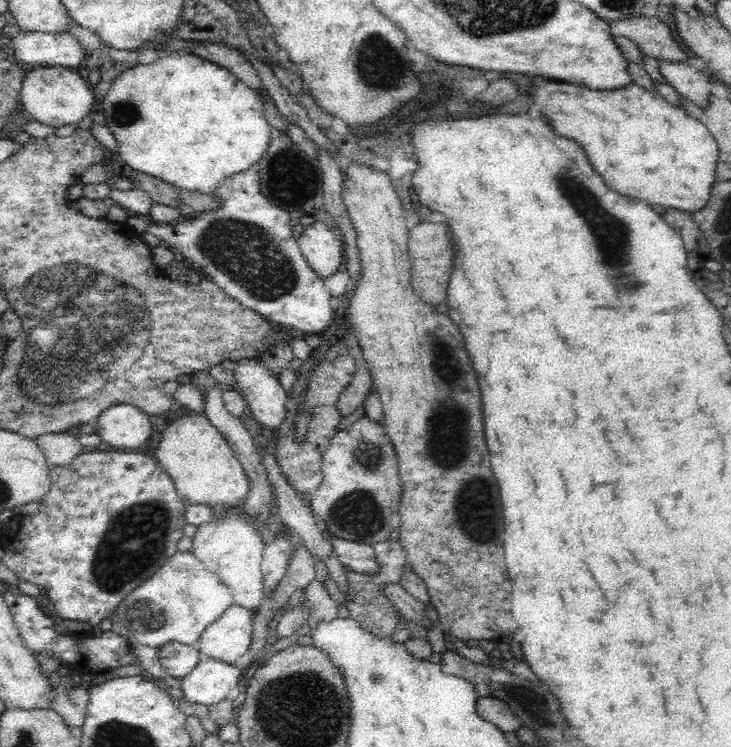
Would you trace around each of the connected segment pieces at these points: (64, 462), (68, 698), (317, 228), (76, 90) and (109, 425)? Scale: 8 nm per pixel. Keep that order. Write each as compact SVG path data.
M68 432L45 434L35 442L46 456L50 468L63 467L72 464L76 460L76 456L82 453L82 447L77 437Z
M77 686L70 694L60 689L56 696L56 702L51 708L65 720L69 727L78 726L80 728L85 721L88 703L89 692L86 686Z
M322 220L303 226L303 232L297 239L300 250L321 279L334 274L344 261L343 239Z
M62 66L60 68L38 68L26 74L19 102L27 118L42 123L51 131L67 124L78 124L84 120L94 106L94 93L91 86L86 86L86 80L78 76L78 72L68 72L68 69Z
M117 403L109 406L108 410L104 410L100 414L100 418L96 420L97 434L103 444L108 445L111 449L130 449L136 450L146 445L149 440L154 441L152 436L152 422L150 415L146 415L142 410L128 403Z

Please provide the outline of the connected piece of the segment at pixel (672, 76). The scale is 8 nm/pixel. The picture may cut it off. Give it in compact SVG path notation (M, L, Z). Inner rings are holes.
M659 58L658 64L665 82L673 86L677 94L685 96L702 108L708 106L708 96L711 94L713 82L699 64L688 60L668 62Z

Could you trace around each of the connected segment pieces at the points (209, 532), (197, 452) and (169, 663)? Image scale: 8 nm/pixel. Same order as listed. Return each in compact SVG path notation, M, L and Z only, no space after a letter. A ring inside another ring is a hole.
M226 512L218 518L216 524L200 523L193 538L193 554L204 568L217 574L230 589L233 601L244 608L256 610L265 598L263 593L263 574L261 562L264 559L262 550L266 550L266 542L262 542L256 526L246 520L246 516L236 512Z
M186 416L172 422L159 442L153 458L170 476L177 494L186 505L228 506L246 498L249 483L243 466L231 452L227 440L205 416Z
M169 642L159 647L156 651L162 668L169 676L183 679L203 658L196 646Z

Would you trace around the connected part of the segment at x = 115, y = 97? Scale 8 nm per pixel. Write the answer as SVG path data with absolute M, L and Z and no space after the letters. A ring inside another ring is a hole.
M164 56L164 58L160 58L160 60L152 62L152 64L135 65L134 68L126 70L126 72L112 82L112 87L104 96L104 100L102 100L102 106L107 120L106 125L117 140L117 150L123 162L135 171L159 178L171 184L179 191L196 191L209 195L212 194L226 177L246 171L253 164L258 165L271 141L271 124L265 117L263 102L258 98L255 91L251 87L246 86L244 82L240 81L227 69L217 66L217 64L212 64L208 59L202 60L198 56L196 58L194 56Z

